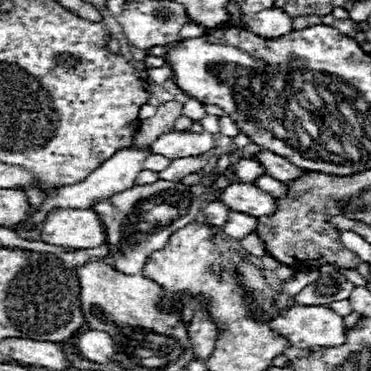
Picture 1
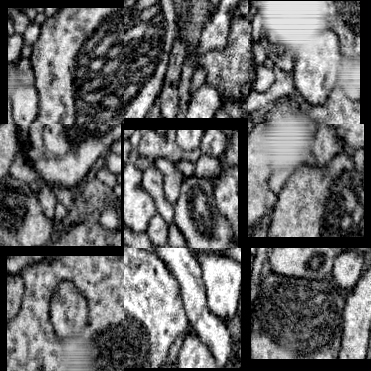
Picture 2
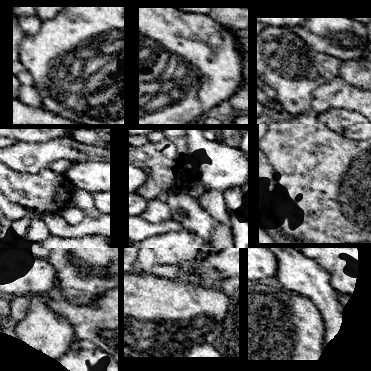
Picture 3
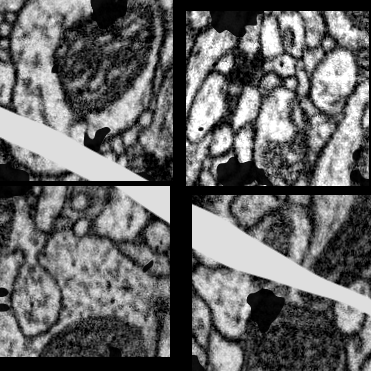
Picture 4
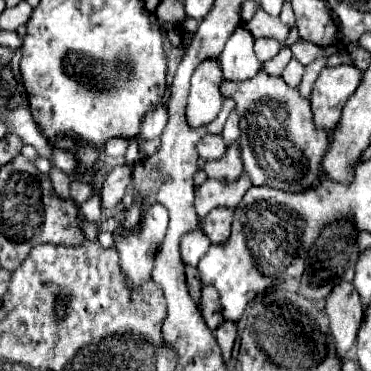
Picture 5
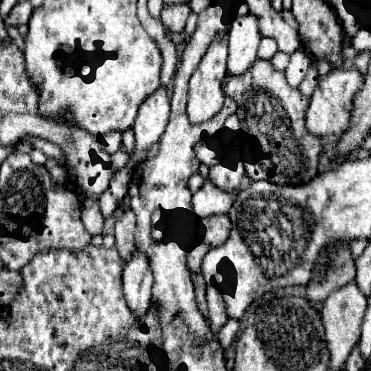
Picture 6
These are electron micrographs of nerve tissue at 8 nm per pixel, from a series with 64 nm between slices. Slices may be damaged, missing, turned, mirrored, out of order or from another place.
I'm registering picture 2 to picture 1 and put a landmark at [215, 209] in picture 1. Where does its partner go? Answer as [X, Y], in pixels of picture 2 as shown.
[200, 162]

